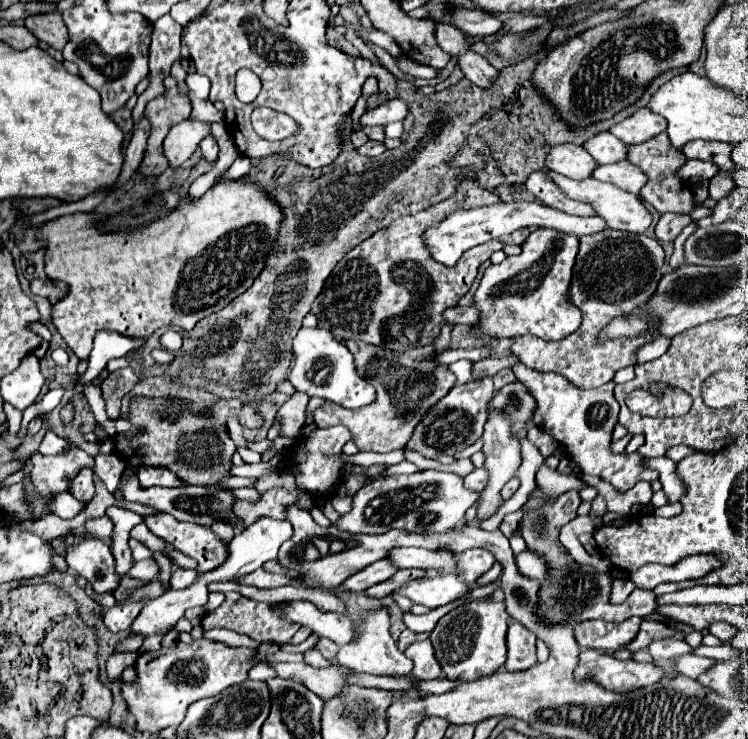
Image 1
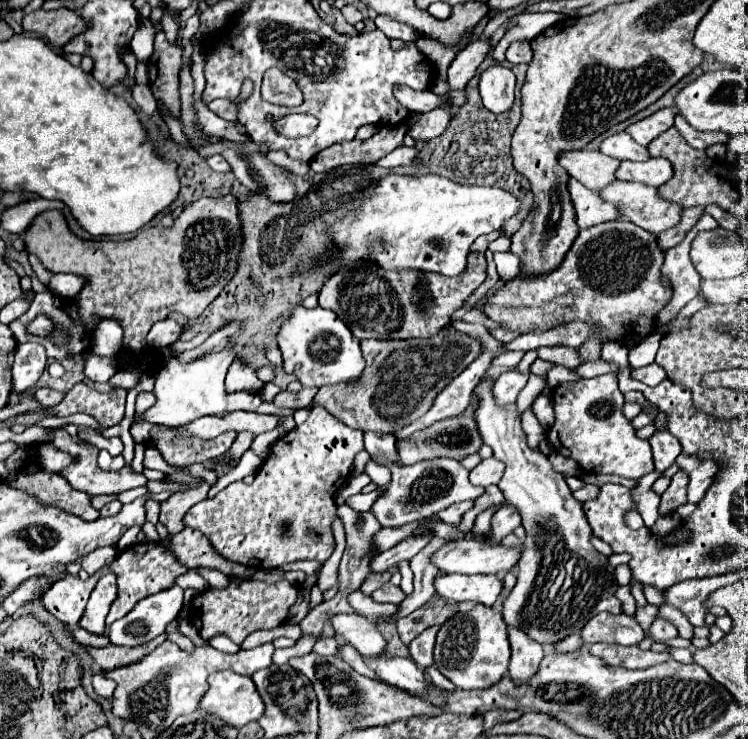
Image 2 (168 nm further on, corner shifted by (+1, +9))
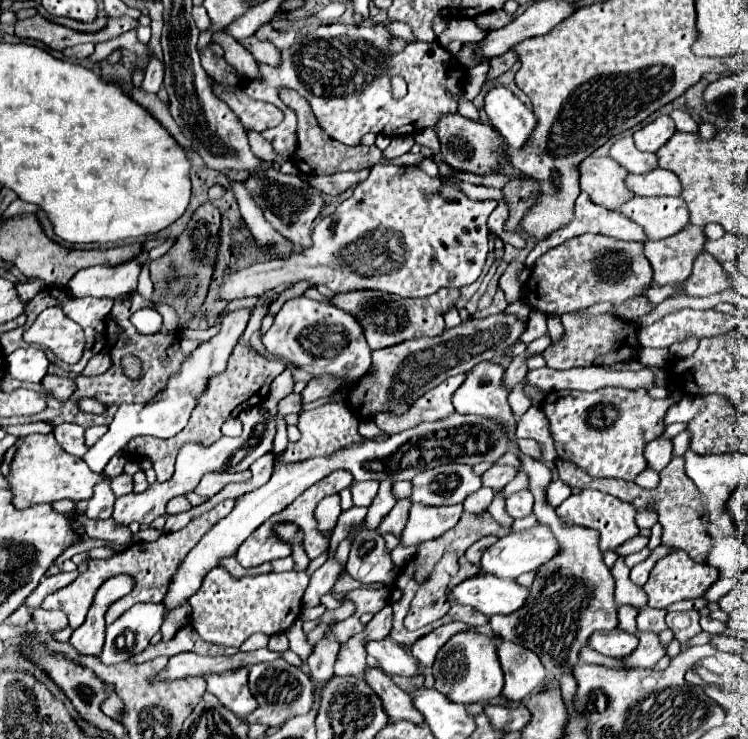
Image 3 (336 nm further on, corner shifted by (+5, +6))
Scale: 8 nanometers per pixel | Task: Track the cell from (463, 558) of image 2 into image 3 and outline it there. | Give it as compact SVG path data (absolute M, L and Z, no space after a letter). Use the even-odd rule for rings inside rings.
M536 522L532 528L520 530L520 532L512 532L504 538L500 538L494 546L490 546L484 556L482 556L482 572L486 574L494 574L498 578L518 578L524 572L532 572L536 568L540 568L544 562L550 562L552 558L556 558L560 544L556 542L556 536L552 534L552 530L548 530L548 526Z

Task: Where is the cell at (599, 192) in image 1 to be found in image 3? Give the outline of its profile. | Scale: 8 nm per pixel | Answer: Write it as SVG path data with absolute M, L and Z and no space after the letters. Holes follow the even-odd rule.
M634 196L620 212L640 224L648 240L662 240L678 234L690 224L690 212L682 198L642 198Z

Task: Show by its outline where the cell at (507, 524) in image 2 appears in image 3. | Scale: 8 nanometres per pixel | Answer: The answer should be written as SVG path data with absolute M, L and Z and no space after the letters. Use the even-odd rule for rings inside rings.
M522 490L522 492L514 492L508 500L506 500L506 510L512 518L524 518L532 512L534 506L534 498L530 490Z

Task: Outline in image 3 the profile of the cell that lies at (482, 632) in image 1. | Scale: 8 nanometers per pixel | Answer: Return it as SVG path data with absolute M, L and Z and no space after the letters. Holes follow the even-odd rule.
M468 630L452 636L446 646L438 652L432 666L436 678L436 690L440 690L448 700L456 704L474 704L496 698L504 686L504 674L496 656L496 644L486 634Z

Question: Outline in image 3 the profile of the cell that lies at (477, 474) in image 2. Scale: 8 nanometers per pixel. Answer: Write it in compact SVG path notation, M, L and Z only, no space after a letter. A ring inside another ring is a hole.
M494 464L494 466L482 476L482 482L484 482L484 486L490 486L492 490L500 490L500 488L504 488L514 476L516 476L516 468L514 468L514 466Z

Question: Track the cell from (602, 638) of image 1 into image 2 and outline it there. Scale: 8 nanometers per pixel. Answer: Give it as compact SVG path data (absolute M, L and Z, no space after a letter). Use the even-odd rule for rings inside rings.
M600 613L588 621L582 631L582 641L592 643L618 643L618 645L636 645L644 639L644 631L632 615L608 615Z

